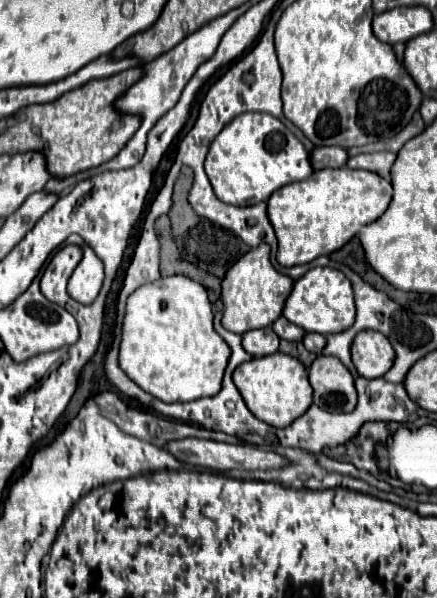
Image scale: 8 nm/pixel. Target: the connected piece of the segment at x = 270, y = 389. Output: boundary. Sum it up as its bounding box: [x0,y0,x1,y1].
[233,352,313,428]

